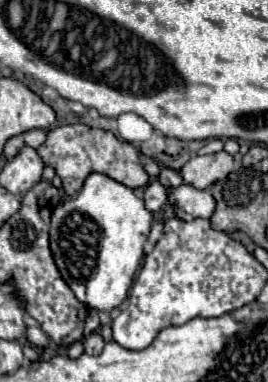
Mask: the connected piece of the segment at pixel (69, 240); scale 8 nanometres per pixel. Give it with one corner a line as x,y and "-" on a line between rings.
96,172
86,178
76,196
54,208
50,224
52,256
80,302
98,312
108,312
126,300
132,276
144,256
150,224
152,214
132,188

